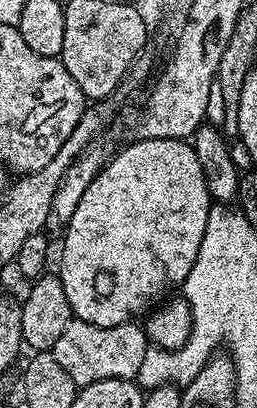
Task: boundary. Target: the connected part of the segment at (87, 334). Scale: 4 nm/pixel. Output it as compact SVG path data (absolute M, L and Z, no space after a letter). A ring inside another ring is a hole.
M72 320L66 323L66 331L62 331L58 343L54 343L51 353L54 359L68 374L78 387L98 383L102 379L133 380L138 375L138 367L142 367L142 358L150 348L148 334L139 324L129 323L114 327L98 327L94 323Z

